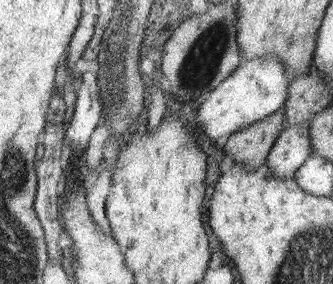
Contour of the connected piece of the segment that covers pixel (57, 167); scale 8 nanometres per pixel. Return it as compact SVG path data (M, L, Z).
M53 90L50 98L48 113L46 114L46 123L43 133L44 153L42 159L35 164L37 173L37 192L33 203L34 211L42 224L44 237L46 238L46 248L48 249L48 265L54 265L57 260L63 262L67 258L67 252L59 246L58 239L64 233L59 221L58 196L60 192L60 183L63 182L68 163L68 150L64 146L64 133L68 127L66 124L66 103L58 90Z

